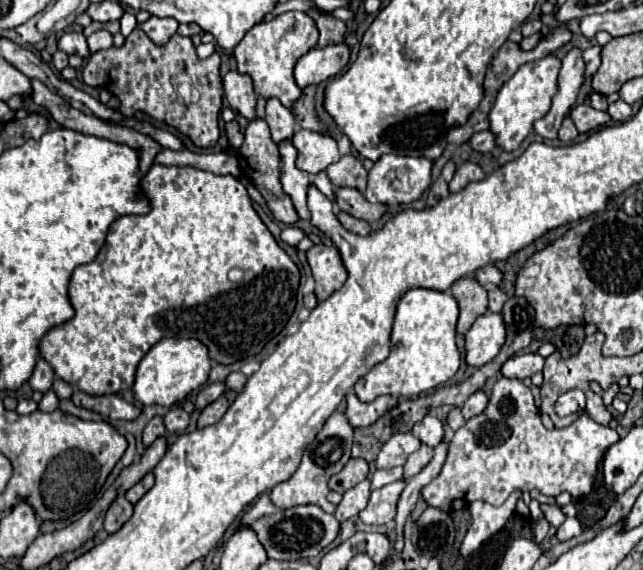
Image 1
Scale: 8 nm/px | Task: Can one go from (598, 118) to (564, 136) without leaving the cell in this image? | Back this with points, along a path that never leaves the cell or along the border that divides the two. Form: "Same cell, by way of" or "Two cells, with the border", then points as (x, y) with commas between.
Two cells, with the border (569, 115), (571, 117), (571, 120), (573, 120), (573, 122), (575, 123), (577, 130), (580, 132), (581, 137)

